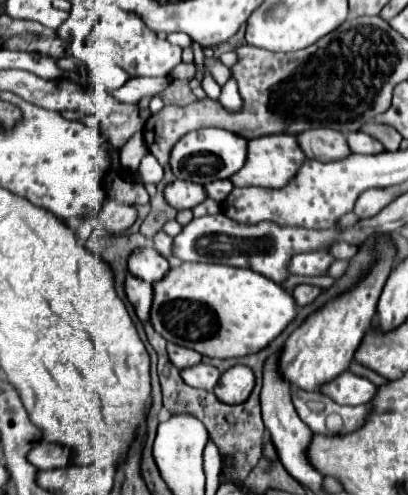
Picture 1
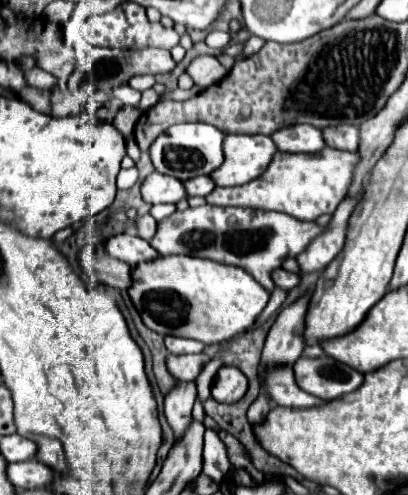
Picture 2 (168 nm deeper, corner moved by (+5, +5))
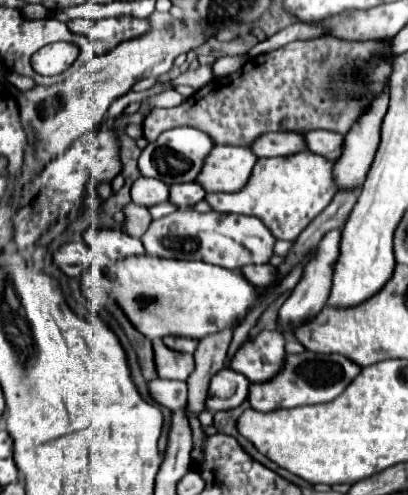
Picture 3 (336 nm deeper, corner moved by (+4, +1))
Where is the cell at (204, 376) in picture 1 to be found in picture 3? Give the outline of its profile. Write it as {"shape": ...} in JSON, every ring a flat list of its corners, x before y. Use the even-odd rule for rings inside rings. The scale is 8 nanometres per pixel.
{"shape":[[153,340,155,348,155,366,159,378,169,378,169,380,187,380,195,368,193,354,181,354,165,348,161,340]]}

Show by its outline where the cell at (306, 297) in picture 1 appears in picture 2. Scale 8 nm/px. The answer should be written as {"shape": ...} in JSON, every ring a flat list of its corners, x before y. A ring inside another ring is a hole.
{"shape":[[276,268,276,270,272,272,272,280,274,280,274,284,276,284,278,288,282,288,282,290,290,290,290,288,294,288,294,286,298,284,298,276,296,276,294,272,284,270,284,268]]}

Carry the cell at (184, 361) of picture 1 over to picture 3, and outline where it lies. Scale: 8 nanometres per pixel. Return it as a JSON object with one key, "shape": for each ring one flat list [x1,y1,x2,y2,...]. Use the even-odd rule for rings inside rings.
{"shape":[[167,336,163,338,163,344,167,348,173,348,175,352,189,352,193,354,197,348,197,340,189,340,189,338,175,338,175,336]]}

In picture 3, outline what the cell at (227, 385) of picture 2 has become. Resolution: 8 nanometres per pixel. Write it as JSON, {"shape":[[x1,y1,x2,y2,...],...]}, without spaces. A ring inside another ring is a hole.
{"shape":[[223,368,211,378,209,394,205,400,207,410,231,410,237,408,249,394,249,380,231,368]]}

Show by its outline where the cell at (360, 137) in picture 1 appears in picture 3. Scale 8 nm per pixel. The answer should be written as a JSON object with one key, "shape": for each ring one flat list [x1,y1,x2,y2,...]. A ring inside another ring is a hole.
{"shape":[[313,130,307,132,307,146,311,152,325,156,327,160,339,160,341,152,343,152,343,142,345,136,337,134,337,132,321,132,321,130]]}

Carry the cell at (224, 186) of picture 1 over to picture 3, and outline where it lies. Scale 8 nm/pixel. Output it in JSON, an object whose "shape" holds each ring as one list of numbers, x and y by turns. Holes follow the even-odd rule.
{"shape":[[193,182,193,184,173,184,171,192,169,192,169,200,177,208,191,208,203,198,205,198,205,190,197,182]]}

